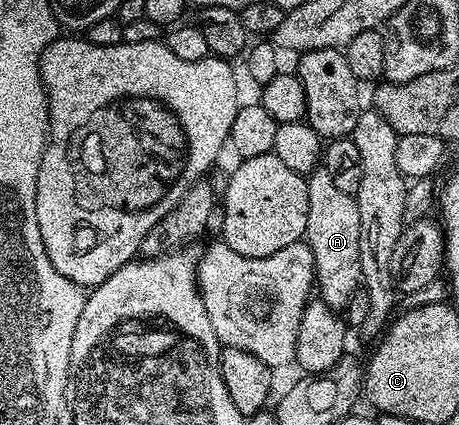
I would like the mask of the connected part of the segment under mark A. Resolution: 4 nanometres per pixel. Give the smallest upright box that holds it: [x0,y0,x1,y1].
[304,167,362,311]

